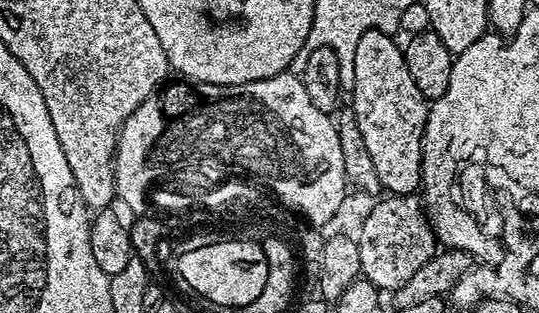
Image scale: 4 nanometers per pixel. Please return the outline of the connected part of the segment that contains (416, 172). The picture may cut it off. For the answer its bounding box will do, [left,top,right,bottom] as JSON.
[352,29,428,195]

